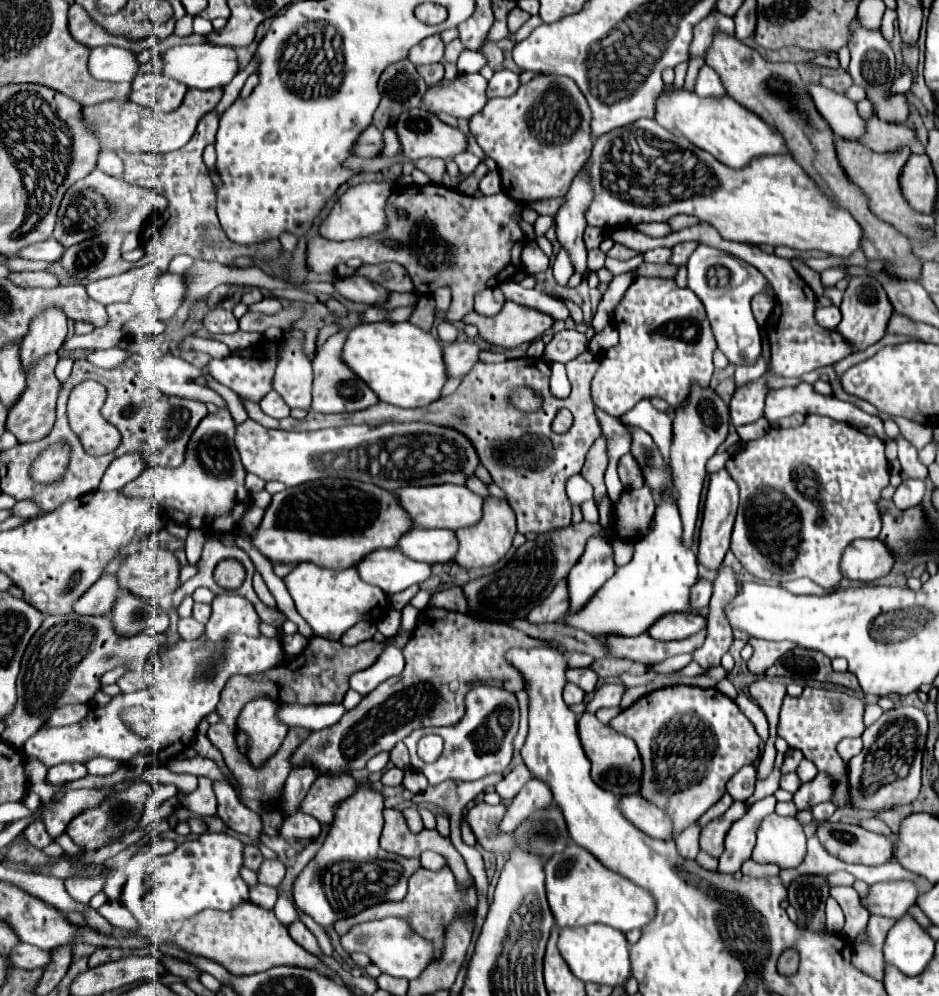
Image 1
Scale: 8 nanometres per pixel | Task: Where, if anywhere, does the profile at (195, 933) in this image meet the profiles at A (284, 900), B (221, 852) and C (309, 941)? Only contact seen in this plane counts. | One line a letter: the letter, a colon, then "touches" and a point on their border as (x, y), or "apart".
A: touches (278, 918)
B: touches (214, 909)
C: touches (299, 944)

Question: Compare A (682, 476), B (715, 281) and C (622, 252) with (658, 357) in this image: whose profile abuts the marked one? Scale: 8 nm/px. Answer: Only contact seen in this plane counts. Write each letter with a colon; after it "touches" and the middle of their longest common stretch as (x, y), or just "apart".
A: touches (697, 386)
B: touches (706, 315)
C: apart

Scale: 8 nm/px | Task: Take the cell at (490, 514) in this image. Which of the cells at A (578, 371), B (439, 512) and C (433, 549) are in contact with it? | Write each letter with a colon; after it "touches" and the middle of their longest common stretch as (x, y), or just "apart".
A: touches (514, 514)
B: touches (478, 522)
C: touches (456, 546)

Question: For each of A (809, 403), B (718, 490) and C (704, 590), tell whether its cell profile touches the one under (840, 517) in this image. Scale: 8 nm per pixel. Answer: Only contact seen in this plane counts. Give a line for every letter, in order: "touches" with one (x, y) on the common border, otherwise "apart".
A: touches (846, 422)
B: touches (738, 503)
C: apart

